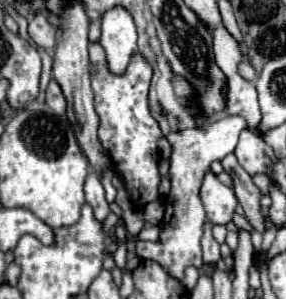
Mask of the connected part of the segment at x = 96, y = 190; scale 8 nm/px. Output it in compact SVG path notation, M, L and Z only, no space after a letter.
M90 171L88 179L86 179L84 193L86 193L86 203L94 209L94 219L104 221L108 217L110 209L108 209L108 203L104 199L104 187L102 187L102 183L94 171Z

